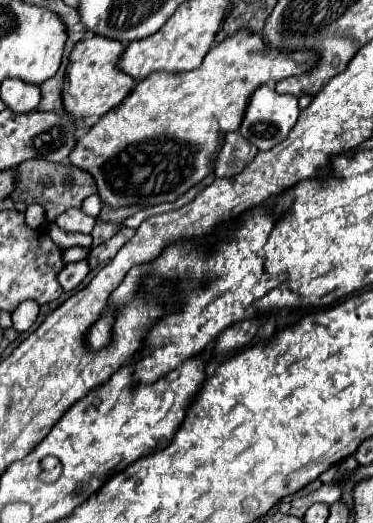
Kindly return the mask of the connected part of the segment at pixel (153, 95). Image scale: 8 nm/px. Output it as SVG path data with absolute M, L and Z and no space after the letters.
M240 30L224 42L212 46L200 68L182 74L154 72L146 80L138 82L118 108L104 114L82 138L76 140L76 146L68 156L68 164L76 164L76 168L84 168L94 176L98 196L104 206L148 208L162 202L174 202L190 186L202 182L212 172L214 156L220 148L220 134L238 130L244 116L244 106L248 104L254 88L268 84L270 80L278 82L282 78L302 74L310 70L312 64L316 64L316 56L312 56L312 52L270 50L264 46L260 34Z

